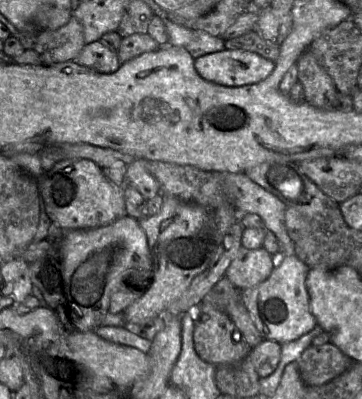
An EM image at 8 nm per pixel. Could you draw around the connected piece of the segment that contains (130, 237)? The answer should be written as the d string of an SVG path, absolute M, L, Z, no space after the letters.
M130 216L98 228L66 231L59 247L59 259L64 297L76 311L73 325L78 331L95 331L102 326L113 293L127 282L131 282L129 286L136 286L153 275L153 258L146 233L139 221Z

